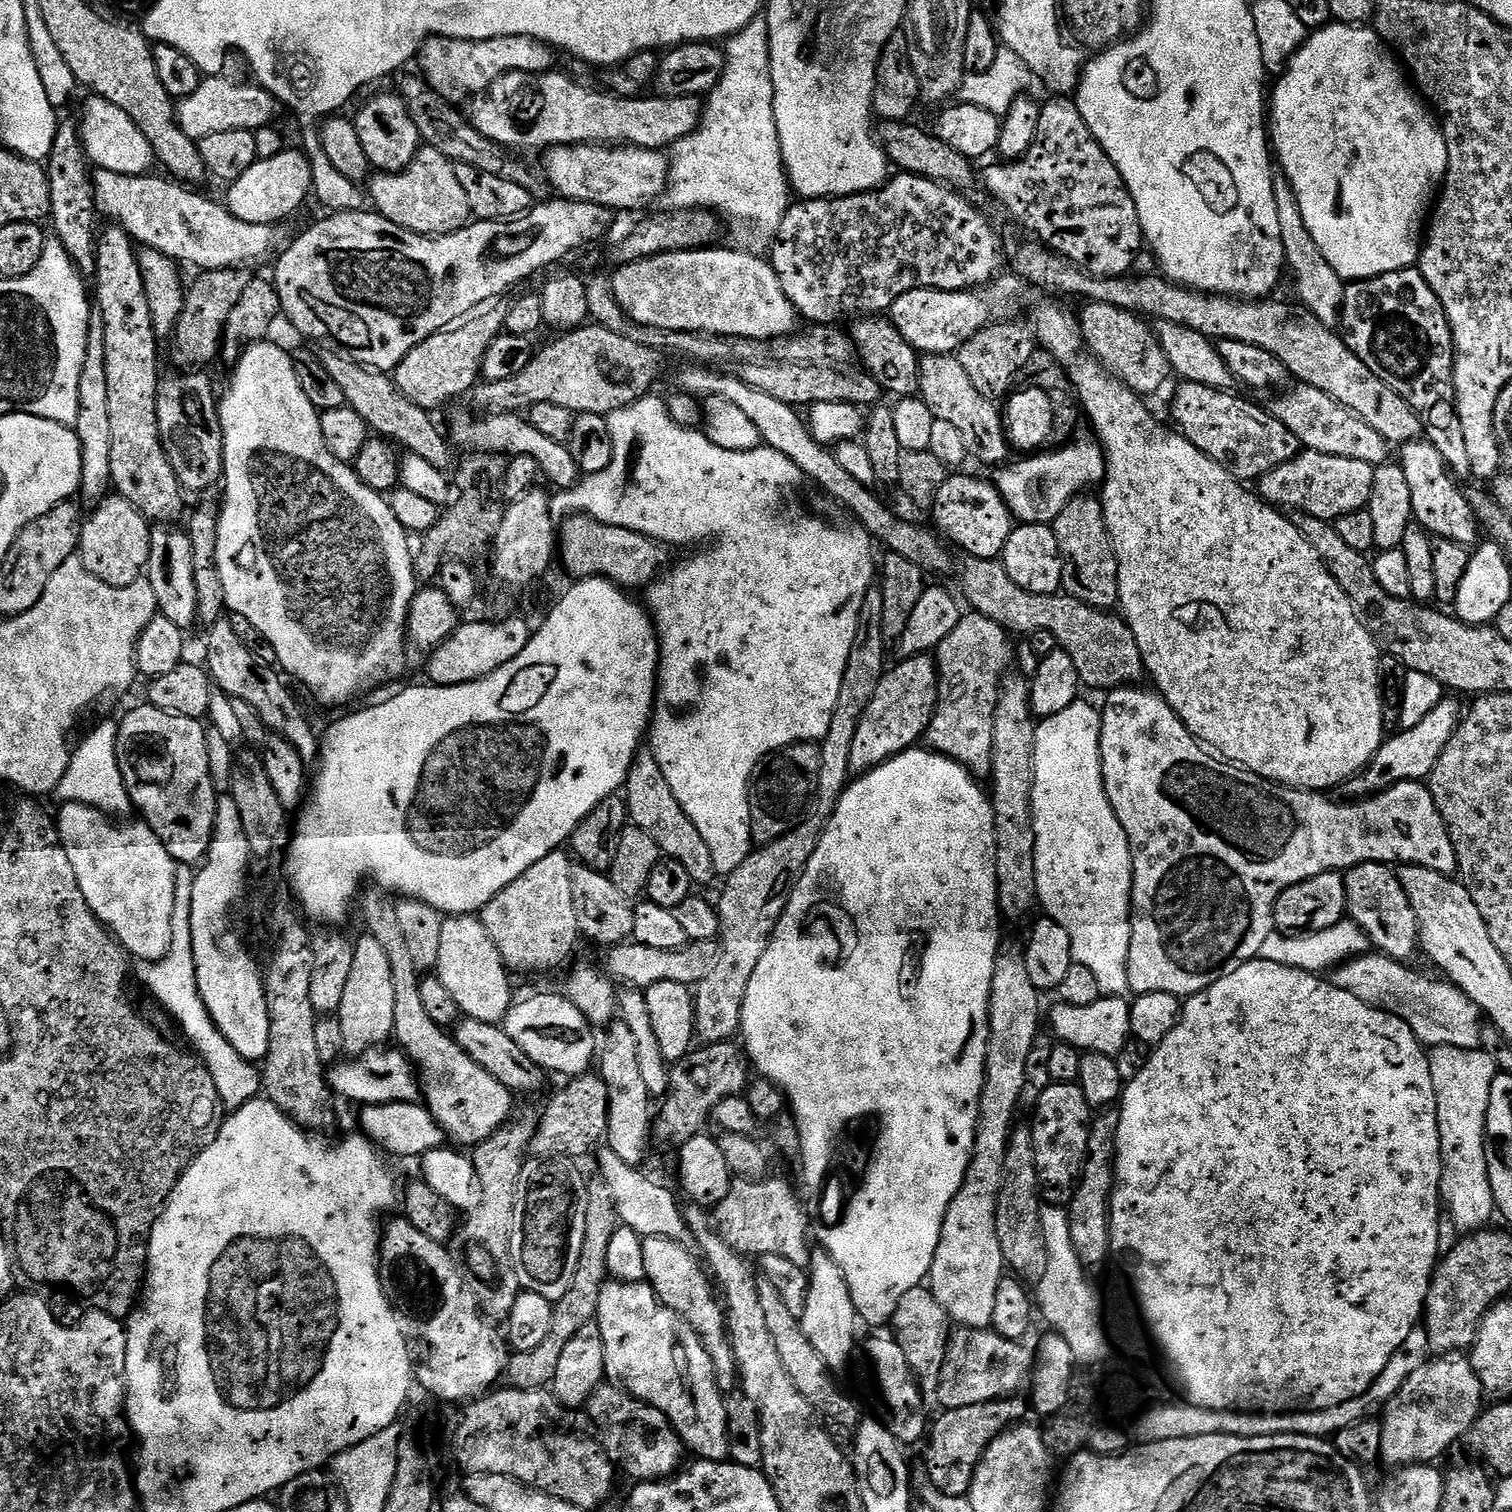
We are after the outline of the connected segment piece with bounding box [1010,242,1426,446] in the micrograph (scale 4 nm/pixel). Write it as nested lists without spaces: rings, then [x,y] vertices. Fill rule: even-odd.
[[[1031,243],[1017,246],[1010,268],[1033,289],[1061,292],[1064,296],[1085,296],[1085,301],[1118,306],[1127,312],[1135,312],[1141,318],[1152,316],[1153,321],[1178,322],[1178,326],[1190,326],[1190,330],[1198,330],[1198,334],[1216,342],[1250,342],[1250,346],[1266,350],[1266,354],[1274,354],[1274,358],[1286,366],[1289,377],[1314,386],[1314,390],[1322,390],[1322,394],[1330,394],[1334,402],[1346,406],[1346,410],[1362,418],[1366,426],[1374,426],[1374,430],[1378,430],[1389,445],[1413,444],[1425,435],[1426,425],[1410,402],[1406,402],[1398,390],[1386,386],[1386,382],[1382,382],[1382,378],[1378,378],[1378,374],[1374,374],[1374,370],[1370,370],[1370,366],[1366,366],[1366,362],[1362,362],[1362,358],[1358,358],[1358,354],[1346,346],[1343,335],[1336,328],[1326,327],[1309,308],[1299,302],[1287,304],[1277,298],[1250,300],[1213,296],[1207,292],[1196,292],[1193,288],[1184,288],[1160,274],[1090,276],[1045,244]]]

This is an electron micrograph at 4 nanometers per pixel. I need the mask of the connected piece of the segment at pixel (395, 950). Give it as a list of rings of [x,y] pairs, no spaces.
[[[372,886],[358,900],[358,912],[364,915],[367,935],[372,936],[386,950],[390,971],[394,973],[394,1040],[399,1051],[412,1061],[422,1089],[422,1100],[429,1114],[438,1122],[449,1141],[457,1145],[475,1146],[488,1140],[499,1128],[513,1119],[514,1093],[494,1074],[482,1070],[470,1054],[466,1054],[455,1039],[426,1014],[420,997],[421,973],[410,959],[408,947],[398,923],[395,903],[381,889]]]

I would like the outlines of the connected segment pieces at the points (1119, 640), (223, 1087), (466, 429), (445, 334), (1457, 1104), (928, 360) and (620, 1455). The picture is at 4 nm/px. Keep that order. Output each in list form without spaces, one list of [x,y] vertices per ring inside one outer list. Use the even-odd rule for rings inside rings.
[[[965,555],[963,559],[961,564],[959,561],[958,572],[960,568],[960,584],[964,587],[965,596],[963,599],[972,603],[971,611],[982,613],[1012,634],[1032,632],[1036,627],[1045,628],[1060,643],[1057,645],[1066,654],[1070,654],[1074,670],[1078,670],[1078,678],[1085,689],[1126,688],[1145,679],[1144,659],[1138,650],[1132,627],[1119,615],[1091,608],[1089,604],[1083,604],[1078,598],[1067,594],[1051,596],[1022,590],[1018,582],[1008,577],[999,559],[983,560],[970,555]]]
[[[173,950],[163,960],[154,963],[142,962],[137,965],[138,978],[147,990],[174,1016],[184,1030],[190,1045],[204,1061],[208,1072],[214,1078],[215,1089],[225,1109],[236,1111],[250,1100],[255,1099],[263,1089],[263,1075],[257,1065],[244,1060],[210,1018],[202,1002],[197,986],[197,972],[194,970],[194,956],[190,950]]]
[[[487,414],[481,415],[480,420],[467,420],[464,416],[456,416],[452,420],[452,436],[450,432],[450,440],[457,449],[468,448],[464,450],[471,450],[472,452],[494,452],[497,454],[507,454],[509,457],[514,456],[529,456],[538,462],[543,479],[549,480],[553,484],[553,489],[567,490],[575,488],[582,479],[582,473],[578,462],[574,462],[574,454],[570,454],[567,444],[559,444],[552,441],[551,438],[546,438],[546,434],[538,434],[538,430],[534,430],[532,425],[528,423],[527,419],[520,414],[505,414],[502,416],[489,416]]]
[[[504,302],[493,303],[484,310],[489,312],[481,311],[476,314],[481,316],[473,315],[459,326],[436,332],[418,346],[414,346],[414,350],[410,350],[406,358],[402,358],[400,365],[394,369],[396,389],[419,408],[429,410],[440,408],[459,396],[467,397],[481,379],[484,355],[487,354],[488,348],[496,341],[496,337],[505,331],[504,323],[508,317],[509,305],[500,303]]]
[[[1442,1046],[1427,1053],[1430,1078],[1434,1082],[1442,1178],[1440,1195],[1443,1207],[1461,1228],[1461,1233],[1471,1234],[1483,1229],[1497,1211],[1496,1199],[1490,1186],[1490,1174],[1486,1162],[1485,1139],[1488,1137],[1486,1118],[1490,1106],[1490,1086],[1498,1069],[1494,1058],[1483,1050]]]
[[[934,353],[932,355],[920,356],[920,390],[919,399],[924,401],[924,405],[930,410],[930,414],[942,422],[950,422],[950,426],[954,426],[962,434],[962,442],[966,442],[966,450],[969,457],[974,461],[981,460],[984,464],[1000,464],[1003,465],[1010,453],[1010,445],[1004,427],[1004,418],[1001,409],[995,403],[986,398],[982,398],[982,394],[978,394],[974,382],[970,382],[965,368],[962,366],[959,355],[944,355],[942,353]]]
[[[605,1382],[598,1390],[594,1390],[586,1405],[587,1412],[600,1431],[598,1440],[608,1453],[608,1459],[623,1475],[625,1472],[626,1475],[633,1476],[633,1481],[647,1482],[667,1480],[681,1471],[685,1463],[684,1456],[686,1457],[684,1441],[672,1429],[672,1423],[666,1418],[666,1414],[662,1414],[662,1410],[630,1395],[615,1383]]]

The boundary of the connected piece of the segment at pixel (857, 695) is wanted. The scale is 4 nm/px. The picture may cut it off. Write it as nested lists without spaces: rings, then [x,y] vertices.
[[[873,586],[866,592],[862,610],[859,611],[858,631],[847,658],[842,690],[838,690],[834,718],[830,718],[830,730],[826,730],[823,740],[819,741],[822,766],[818,770],[818,790],[813,796],[812,811],[782,838],[753,849],[742,865],[723,881],[724,888],[719,900],[716,900],[720,922],[716,960],[708,976],[694,990],[696,1033],[701,1043],[725,1043],[739,1033],[742,1006],[751,975],[766,952],[769,938],[788,905],[790,894],[796,889],[806,863],[817,849],[821,834],[837,809],[840,796],[848,788],[852,774],[849,770],[851,743],[854,742],[858,722],[874,698],[888,666],[888,644],[882,634],[882,611],[882,592],[879,587]]]

